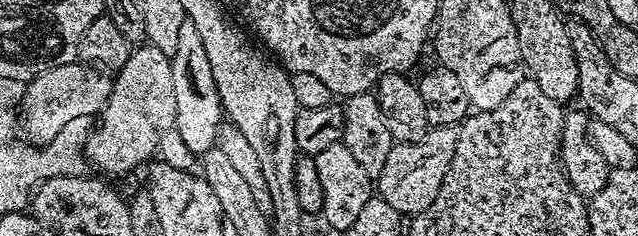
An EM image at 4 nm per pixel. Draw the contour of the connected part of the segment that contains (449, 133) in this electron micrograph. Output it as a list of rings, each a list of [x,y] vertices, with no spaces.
[[[431,127],[420,141],[395,143],[388,153],[388,161],[384,161],[384,169],[376,177],[377,198],[388,201],[403,217],[413,217],[428,209],[444,181],[444,173],[448,173],[457,140],[455,128]]]

